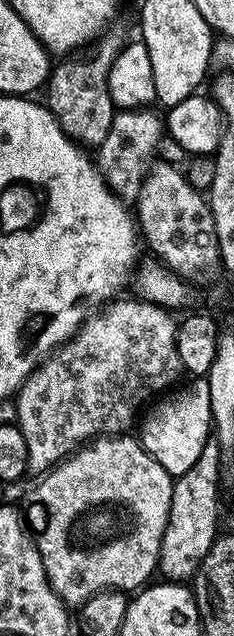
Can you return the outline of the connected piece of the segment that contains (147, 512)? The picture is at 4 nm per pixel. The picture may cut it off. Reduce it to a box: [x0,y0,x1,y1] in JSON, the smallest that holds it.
[26,433,174,608]

